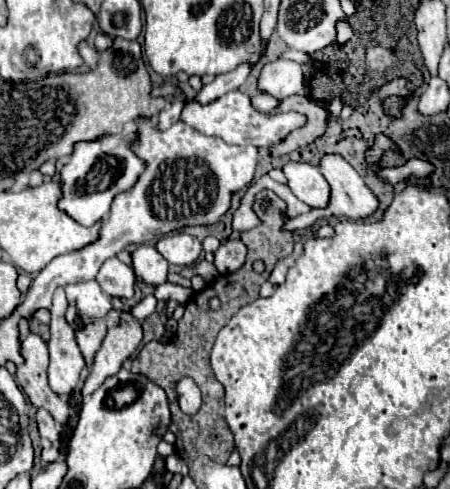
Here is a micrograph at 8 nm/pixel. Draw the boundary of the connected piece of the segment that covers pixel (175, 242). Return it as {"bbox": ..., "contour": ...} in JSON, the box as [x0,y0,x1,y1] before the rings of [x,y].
{"bbox":[155,232,201,266],"contour":[[[185,232],[179,234],[167,234],[163,238],[159,238],[159,242],[155,244],[155,248],[161,252],[161,256],[165,256],[169,260],[169,264],[175,266],[193,266],[199,258],[201,258],[201,242]]]}

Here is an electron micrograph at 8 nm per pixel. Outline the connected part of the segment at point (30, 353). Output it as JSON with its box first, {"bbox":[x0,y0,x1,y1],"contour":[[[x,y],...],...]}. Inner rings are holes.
{"bbox":[15,334,69,426],"contour":[[[29,334],[21,342],[21,356],[25,362],[17,368],[15,380],[21,384],[33,406],[45,408],[61,426],[65,426],[69,420],[69,404],[47,384],[47,344],[37,334]]]}

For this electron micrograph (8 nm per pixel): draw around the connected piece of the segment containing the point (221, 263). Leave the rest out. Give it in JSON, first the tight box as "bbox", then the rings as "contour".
{"bbox":[215,240,247,274],"contour":[[[227,240],[215,252],[215,266],[221,274],[231,274],[243,266],[245,256],[247,256],[247,246],[241,240]]]}

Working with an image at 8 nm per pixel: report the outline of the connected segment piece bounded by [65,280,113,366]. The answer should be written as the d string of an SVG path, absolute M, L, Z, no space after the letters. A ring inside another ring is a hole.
M95 280L67 284L65 294L67 300L77 306L75 322L85 324L77 326L77 344L81 348L81 354L85 356L85 362L91 366L107 334L107 314L113 308L111 298L101 292Z

